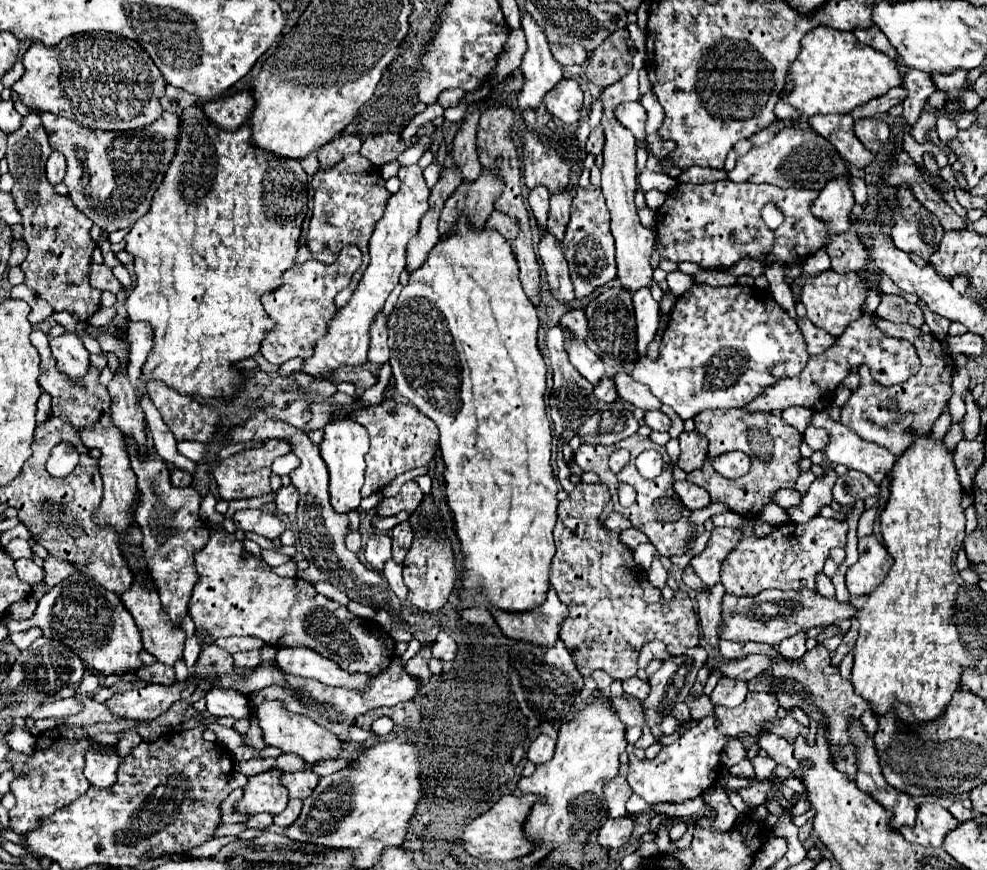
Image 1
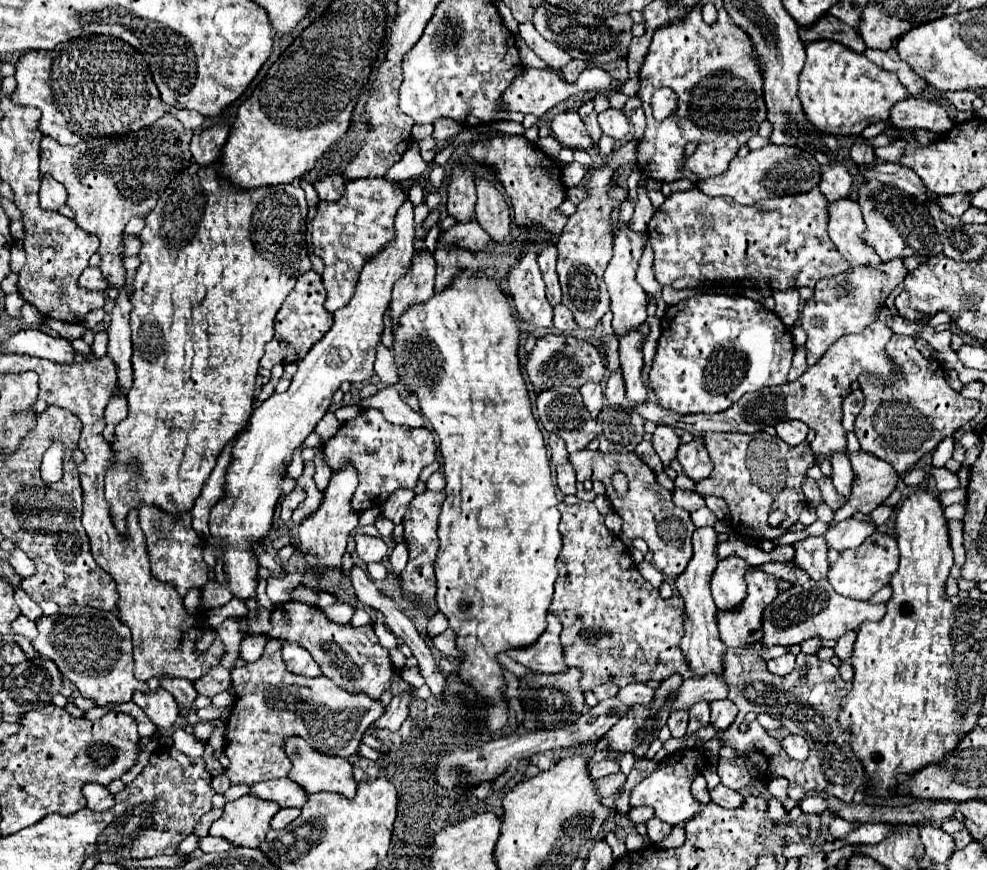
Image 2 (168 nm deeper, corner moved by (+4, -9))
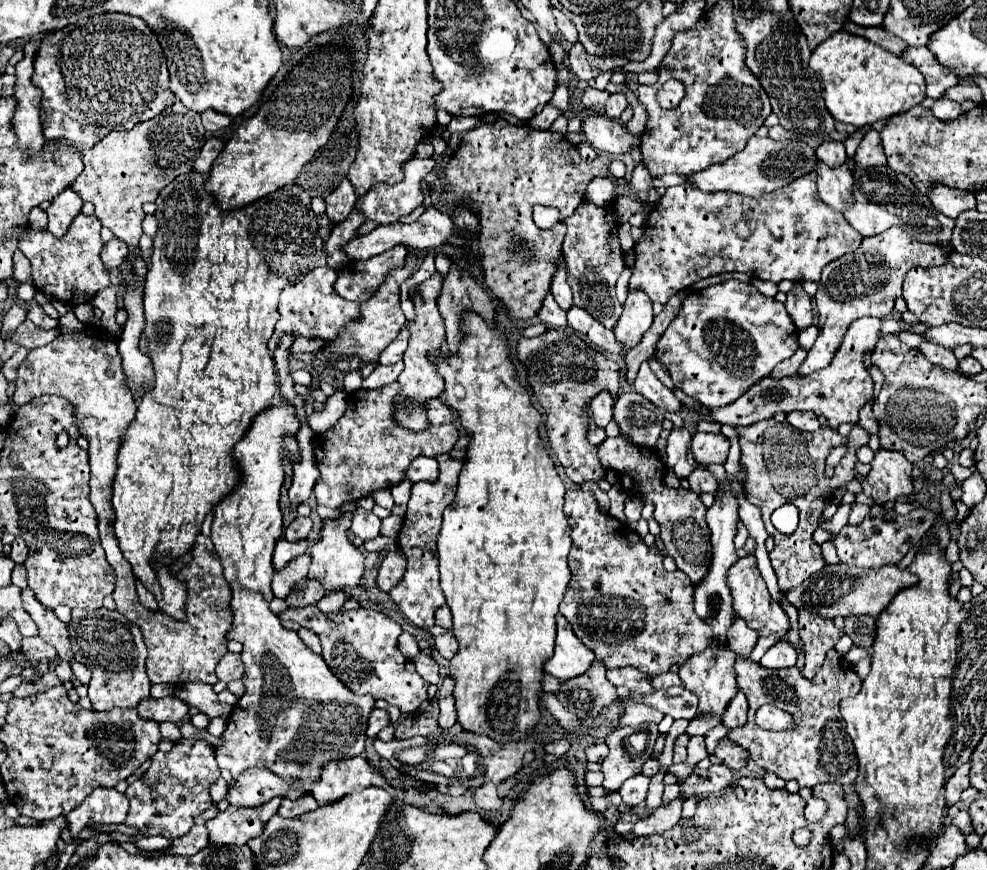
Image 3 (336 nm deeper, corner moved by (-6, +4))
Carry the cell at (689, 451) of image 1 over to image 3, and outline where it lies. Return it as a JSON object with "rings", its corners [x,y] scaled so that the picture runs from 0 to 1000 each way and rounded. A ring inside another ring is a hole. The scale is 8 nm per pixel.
{"rings":[[[706,497],[702,501],[702,524],[708,533],[733,533],[739,522],[739,506],[733,499],[714,499]]]}

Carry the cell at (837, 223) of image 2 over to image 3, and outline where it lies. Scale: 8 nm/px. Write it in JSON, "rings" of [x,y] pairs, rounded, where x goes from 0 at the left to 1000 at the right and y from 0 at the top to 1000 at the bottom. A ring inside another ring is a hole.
{"rings":[[[830,186],[830,189],[826,189],[826,198],[828,198],[830,225],[838,237],[854,244],[856,239],[860,239],[864,234],[862,232],[864,202],[862,202],[862,195],[858,189],[842,193],[842,191]]]}

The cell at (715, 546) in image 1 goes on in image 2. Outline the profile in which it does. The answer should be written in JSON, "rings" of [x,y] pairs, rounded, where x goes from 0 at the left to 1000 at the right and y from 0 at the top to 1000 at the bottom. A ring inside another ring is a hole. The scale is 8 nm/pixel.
{"rings":[[[739,638],[726,647],[720,663],[720,682],[728,700],[743,700],[755,689],[755,654],[757,647],[749,638]]]}

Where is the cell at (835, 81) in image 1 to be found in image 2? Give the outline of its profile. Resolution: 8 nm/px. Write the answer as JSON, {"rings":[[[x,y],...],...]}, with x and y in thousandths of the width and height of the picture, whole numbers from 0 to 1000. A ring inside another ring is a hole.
{"rings":[[[826,47],[816,52],[818,68],[810,86],[810,114],[816,134],[828,148],[842,155],[870,155],[878,144],[901,137],[901,125],[921,107],[909,86],[884,75],[878,66],[864,61],[846,47]]]}

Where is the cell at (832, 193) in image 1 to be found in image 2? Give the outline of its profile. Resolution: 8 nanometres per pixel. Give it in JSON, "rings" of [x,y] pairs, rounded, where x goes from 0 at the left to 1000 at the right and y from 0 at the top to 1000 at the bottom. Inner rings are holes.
{"rings":[[[844,187],[832,194],[832,210],[830,217],[838,226],[838,231],[852,231],[862,226],[862,201],[852,187]]]}

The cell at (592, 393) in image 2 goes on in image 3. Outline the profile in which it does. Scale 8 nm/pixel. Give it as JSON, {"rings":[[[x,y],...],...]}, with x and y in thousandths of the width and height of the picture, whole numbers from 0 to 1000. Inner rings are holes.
{"rings":[[[617,451],[605,453],[599,462],[599,474],[601,474],[603,487],[607,492],[613,492],[621,480],[621,457],[619,457],[619,453]]]}

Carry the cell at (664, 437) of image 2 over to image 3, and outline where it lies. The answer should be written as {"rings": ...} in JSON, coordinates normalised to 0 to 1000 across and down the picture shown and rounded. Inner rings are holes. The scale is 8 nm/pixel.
{"rings":[[[690,492],[690,494],[682,494],[676,503],[676,522],[674,522],[674,536],[678,540],[682,540],[682,545],[692,552],[698,549],[698,545],[702,543],[702,533],[704,526],[698,520],[700,517],[700,499]]]}

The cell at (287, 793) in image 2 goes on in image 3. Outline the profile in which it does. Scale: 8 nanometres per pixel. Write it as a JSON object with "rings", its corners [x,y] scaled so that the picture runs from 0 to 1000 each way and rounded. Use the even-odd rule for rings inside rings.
{"rings":[[[250,883],[246,892],[236,894],[230,910],[230,922],[240,929],[258,929],[279,915],[299,920],[305,913],[297,906],[297,901],[291,901],[271,883]]]}

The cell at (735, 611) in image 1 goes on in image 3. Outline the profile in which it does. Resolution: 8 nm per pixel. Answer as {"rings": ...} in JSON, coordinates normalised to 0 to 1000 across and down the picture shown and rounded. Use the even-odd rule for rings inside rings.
{"rings":[[[846,648],[836,651],[828,660],[824,660],[820,667],[816,667],[812,674],[797,680],[797,687],[803,697],[832,706],[836,710],[846,708],[860,708],[860,706],[880,706],[891,708],[901,692],[907,687],[909,680],[927,674],[931,667],[921,655],[911,655],[909,648],[901,648],[889,655],[874,655],[874,653],[862,653],[858,648]]]}

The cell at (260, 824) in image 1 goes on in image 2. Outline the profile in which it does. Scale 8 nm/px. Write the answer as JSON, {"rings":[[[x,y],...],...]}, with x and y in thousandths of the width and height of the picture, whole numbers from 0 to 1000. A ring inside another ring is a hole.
{"rings":[[[206,962],[202,974],[208,978],[208,980],[228,980],[228,978],[234,978],[234,976],[240,976],[240,971],[232,971],[232,967],[228,967],[226,962]]]}

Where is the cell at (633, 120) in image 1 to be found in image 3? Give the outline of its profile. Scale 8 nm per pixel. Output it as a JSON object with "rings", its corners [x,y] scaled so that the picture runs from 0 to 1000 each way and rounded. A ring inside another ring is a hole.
{"rings":[[[623,106],[617,110],[615,120],[613,120],[613,131],[621,138],[627,138],[627,133],[631,131],[631,126],[635,124],[635,113],[631,106]]]}

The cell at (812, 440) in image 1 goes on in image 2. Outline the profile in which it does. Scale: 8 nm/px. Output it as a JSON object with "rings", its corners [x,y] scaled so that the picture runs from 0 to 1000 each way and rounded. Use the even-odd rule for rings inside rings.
{"rings":[[[884,369],[876,376],[876,380],[868,383],[868,385],[854,385],[807,438],[799,438],[799,440],[787,443],[783,447],[771,447],[765,452],[757,452],[741,470],[724,475],[724,477],[714,477],[714,475],[710,475],[710,477],[688,477],[688,475],[682,475],[678,470],[672,470],[666,463],[660,463],[660,461],[653,461],[653,466],[643,466],[641,470],[651,482],[658,482],[666,489],[690,491],[692,495],[698,495],[698,498],[712,498],[712,495],[765,498],[765,495],[773,495],[779,489],[787,489],[789,484],[810,482],[810,484],[818,486],[820,493],[824,493],[828,498],[821,510],[824,523],[840,528],[844,521],[858,516],[856,493],[852,491],[852,461],[856,454],[860,454],[862,438],[866,438],[872,429],[889,429],[891,433],[913,431],[897,403],[897,397],[901,394],[903,385],[905,385],[905,380],[897,371]]]}

